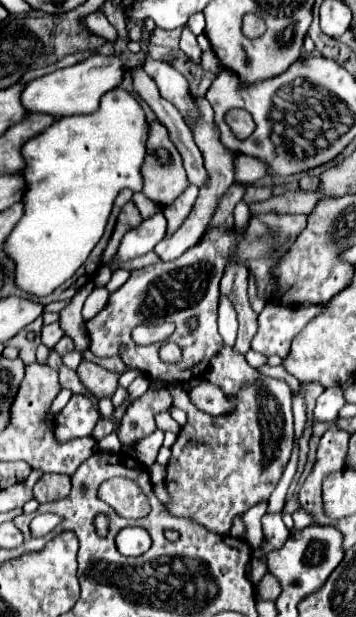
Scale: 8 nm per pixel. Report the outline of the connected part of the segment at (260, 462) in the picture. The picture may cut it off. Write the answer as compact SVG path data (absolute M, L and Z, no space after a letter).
M221 298L219 304L219 334L223 338L223 348L210 362L210 369L206 372L206 379L217 386L221 386L223 392L235 400L237 410L229 416L207 416L199 412L191 402L189 396L185 396L185 390L181 384L171 382L167 384L167 390L171 392L173 404L189 414L189 422L181 428L181 434L177 436L177 442L173 444L171 462L167 466L167 488L171 492L171 502L165 504L165 508L175 516L187 516L209 528L211 532L229 534L233 520L241 516L245 510L255 506L259 500L265 500L267 494L271 494L289 462L291 446L293 446L293 412L291 412L291 398L293 392L285 380L267 378L259 374L255 368L247 364L247 360L233 350L235 338L237 338L237 316L235 308L227 300Z

